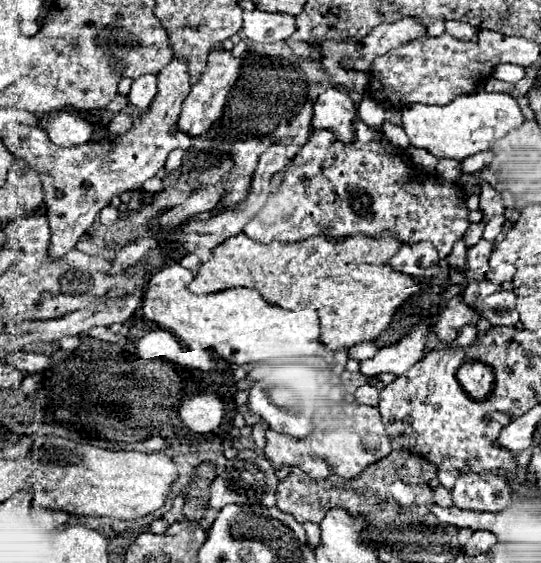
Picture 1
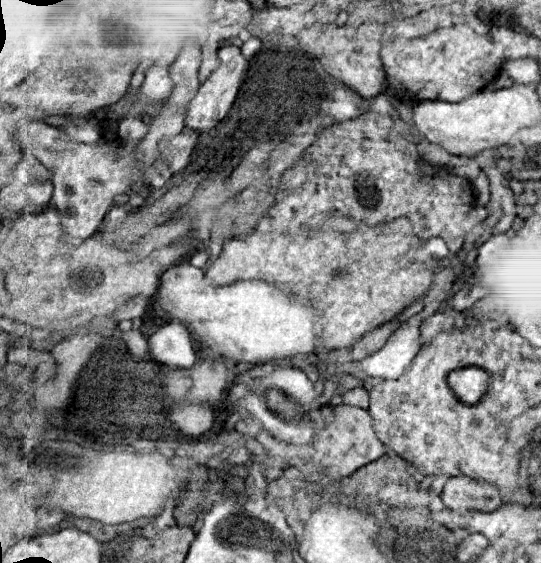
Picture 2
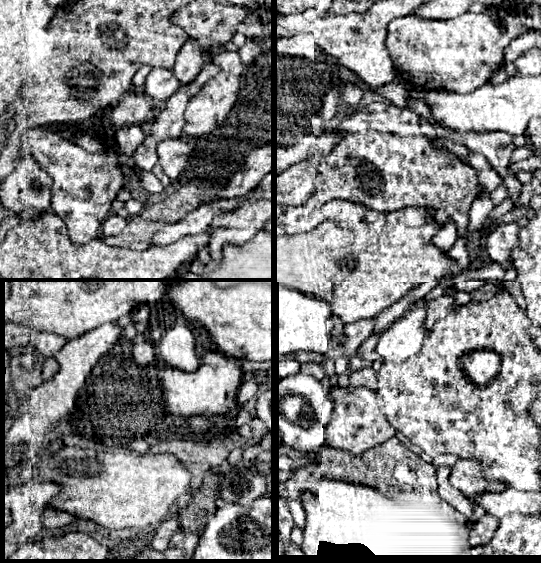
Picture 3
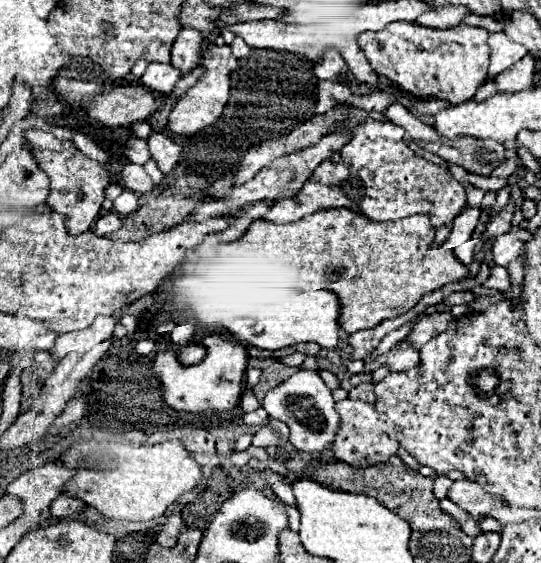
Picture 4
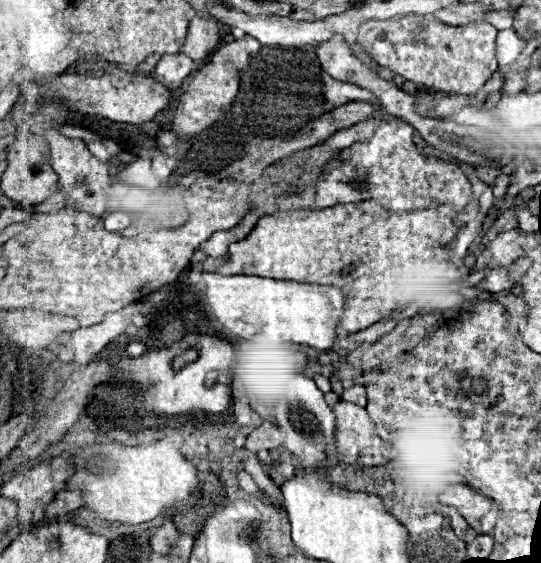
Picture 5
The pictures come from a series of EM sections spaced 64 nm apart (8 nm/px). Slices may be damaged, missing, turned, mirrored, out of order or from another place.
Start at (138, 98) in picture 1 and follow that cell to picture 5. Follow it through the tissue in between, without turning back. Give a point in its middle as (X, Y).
(173, 69)

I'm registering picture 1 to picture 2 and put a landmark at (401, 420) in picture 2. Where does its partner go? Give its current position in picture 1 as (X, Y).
(411, 417)

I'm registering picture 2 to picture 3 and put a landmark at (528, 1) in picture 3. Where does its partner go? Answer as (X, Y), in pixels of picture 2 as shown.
(522, 11)

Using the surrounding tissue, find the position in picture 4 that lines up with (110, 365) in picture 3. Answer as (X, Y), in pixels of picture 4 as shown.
(114, 357)

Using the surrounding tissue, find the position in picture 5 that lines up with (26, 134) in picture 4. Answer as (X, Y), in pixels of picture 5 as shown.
(34, 131)

